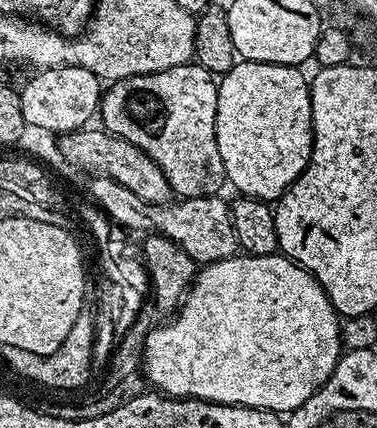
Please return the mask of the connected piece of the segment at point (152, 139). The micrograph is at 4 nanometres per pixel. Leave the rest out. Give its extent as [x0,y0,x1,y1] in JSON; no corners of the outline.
[100,62,227,197]

